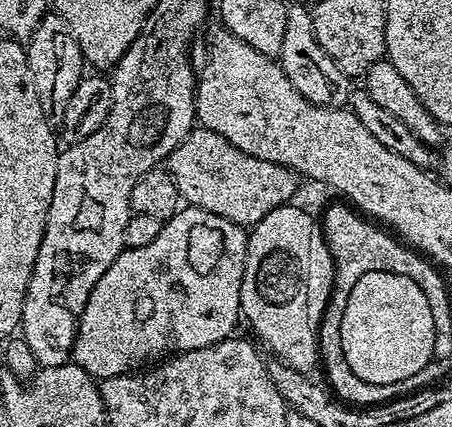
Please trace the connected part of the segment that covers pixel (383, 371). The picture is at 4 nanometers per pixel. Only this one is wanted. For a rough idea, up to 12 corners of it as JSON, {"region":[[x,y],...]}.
{"region":[[364,273],[340,339],[372,385],[434,359],[434,318],[416,281]]}

